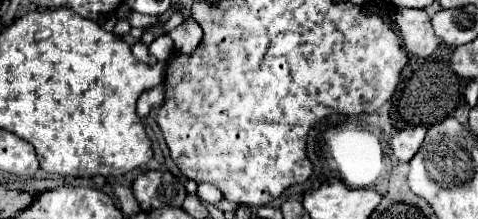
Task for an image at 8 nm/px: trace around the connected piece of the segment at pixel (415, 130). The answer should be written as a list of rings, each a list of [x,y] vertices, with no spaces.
[[[417,125],[417,127],[409,127],[399,131],[393,139],[391,139],[391,149],[393,153],[401,159],[401,161],[411,161],[411,157],[419,151],[423,139],[425,139],[425,125]]]

